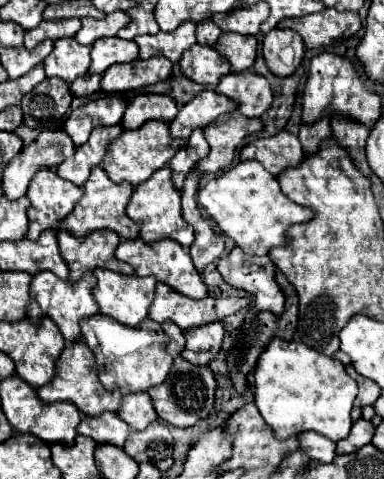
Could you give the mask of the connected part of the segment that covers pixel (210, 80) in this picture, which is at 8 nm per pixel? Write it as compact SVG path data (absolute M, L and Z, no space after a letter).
M194 44L190 50L184 52L180 60L180 70L192 82L204 86L216 86L222 76L230 72L228 58L218 54L214 48Z

